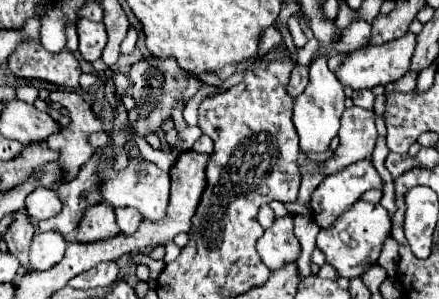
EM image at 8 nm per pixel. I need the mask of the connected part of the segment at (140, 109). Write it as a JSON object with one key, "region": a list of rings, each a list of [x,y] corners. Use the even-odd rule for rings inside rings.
{"region":[[[155,56],[143,58],[135,64],[131,64],[129,70],[129,78],[133,82],[131,86],[131,96],[135,100],[135,108],[127,112],[127,120],[129,120],[129,132],[127,132],[127,140],[121,146],[129,156],[133,156],[137,152],[137,144],[135,144],[135,134],[139,134],[141,138],[145,138],[149,132],[157,134],[157,130],[163,126],[163,120],[171,118],[171,112],[177,104],[187,106],[189,100],[203,88],[207,86],[205,82],[201,82],[197,76],[193,76],[191,72],[183,70],[177,66],[177,60],[157,60]]]}

